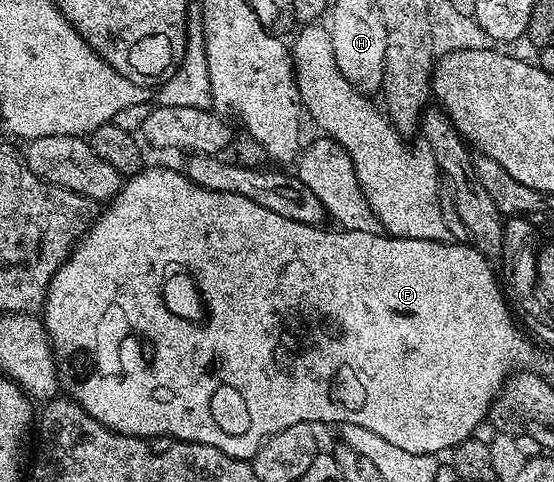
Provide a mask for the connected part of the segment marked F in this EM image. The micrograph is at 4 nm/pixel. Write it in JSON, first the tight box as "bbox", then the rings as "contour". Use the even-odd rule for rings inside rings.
{"bbox":[41,166,536,461],"contour":[[[148,166],[146,169],[130,176],[123,186],[119,188],[119,192],[117,192],[114,199],[104,206],[107,208],[104,211],[102,208],[96,214],[91,228],[83,234],[82,239],[71,250],[71,256],[61,264],[57,269],[57,273],[51,278],[51,284],[47,290],[47,300],[41,308],[43,326],[47,329],[47,336],[51,338],[56,360],[72,359],[77,366],[84,367],[87,370],[84,375],[71,375],[68,379],[66,376],[65,387],[66,390],[67,387],[71,390],[68,391],[70,398],[79,403],[81,409],[85,409],[85,413],[89,413],[89,417],[101,421],[103,427],[108,427],[109,430],[122,435],[135,435],[138,439],[144,441],[158,435],[169,435],[175,441],[213,445],[213,449],[221,449],[221,453],[225,453],[229,457],[250,461],[255,458],[255,454],[259,452],[264,441],[277,433],[281,433],[281,429],[289,429],[289,425],[297,425],[298,423],[312,425],[335,423],[334,425],[342,425],[348,423],[349,425],[361,425],[361,429],[373,429],[373,433],[377,433],[377,437],[385,437],[385,441],[397,445],[397,449],[405,449],[409,453],[438,456],[439,451],[443,451],[443,453],[450,452],[451,448],[456,447],[461,441],[472,438],[478,432],[475,430],[482,423],[485,423],[488,418],[491,404],[499,396],[499,390],[502,389],[509,376],[516,371],[522,371],[532,366],[531,362],[535,359],[536,344],[521,330],[520,324],[517,322],[516,316],[505,298],[505,291],[500,280],[499,283],[495,280],[495,271],[491,268],[494,267],[492,260],[485,258],[477,248],[468,245],[466,242],[448,241],[438,243],[437,241],[425,241],[424,239],[398,239],[395,235],[380,233],[378,230],[373,232],[353,232],[342,229],[326,231],[328,228],[323,225],[310,227],[301,221],[289,221],[289,217],[281,217],[281,213],[273,213],[273,209],[265,209],[265,205],[257,205],[257,201],[249,201],[249,197],[241,197],[237,193],[205,189],[201,185],[197,185],[192,179],[188,179],[182,170],[174,171],[171,167],[150,167]],[[135,335],[144,335],[151,342],[152,349],[155,350],[151,355],[151,364],[148,367],[146,361],[143,360],[143,347],[139,344],[139,339]]]}

